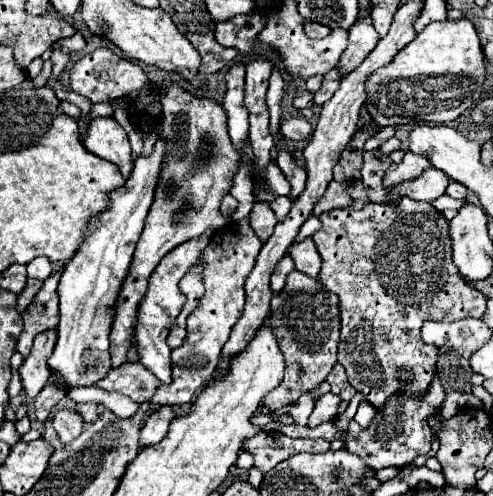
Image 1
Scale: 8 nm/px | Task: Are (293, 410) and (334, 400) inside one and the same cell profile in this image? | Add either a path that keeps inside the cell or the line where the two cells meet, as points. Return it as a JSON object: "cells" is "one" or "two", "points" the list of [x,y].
{"cells":"two","points":[[308,425],[308,419],[312,414],[312,411],[314,410],[314,405],[316,404],[315,402]]}

